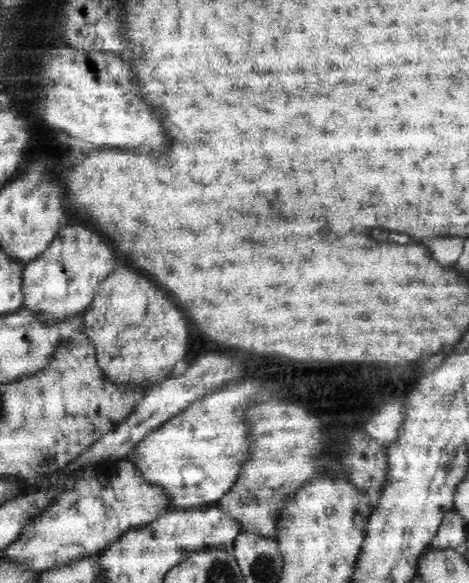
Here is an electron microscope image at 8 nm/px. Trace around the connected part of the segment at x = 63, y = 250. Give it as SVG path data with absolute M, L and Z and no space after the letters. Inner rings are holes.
M81 221L63 225L51 245L23 268L24 307L43 322L61 321L87 310L101 281L113 271L117 261L111 245Z

